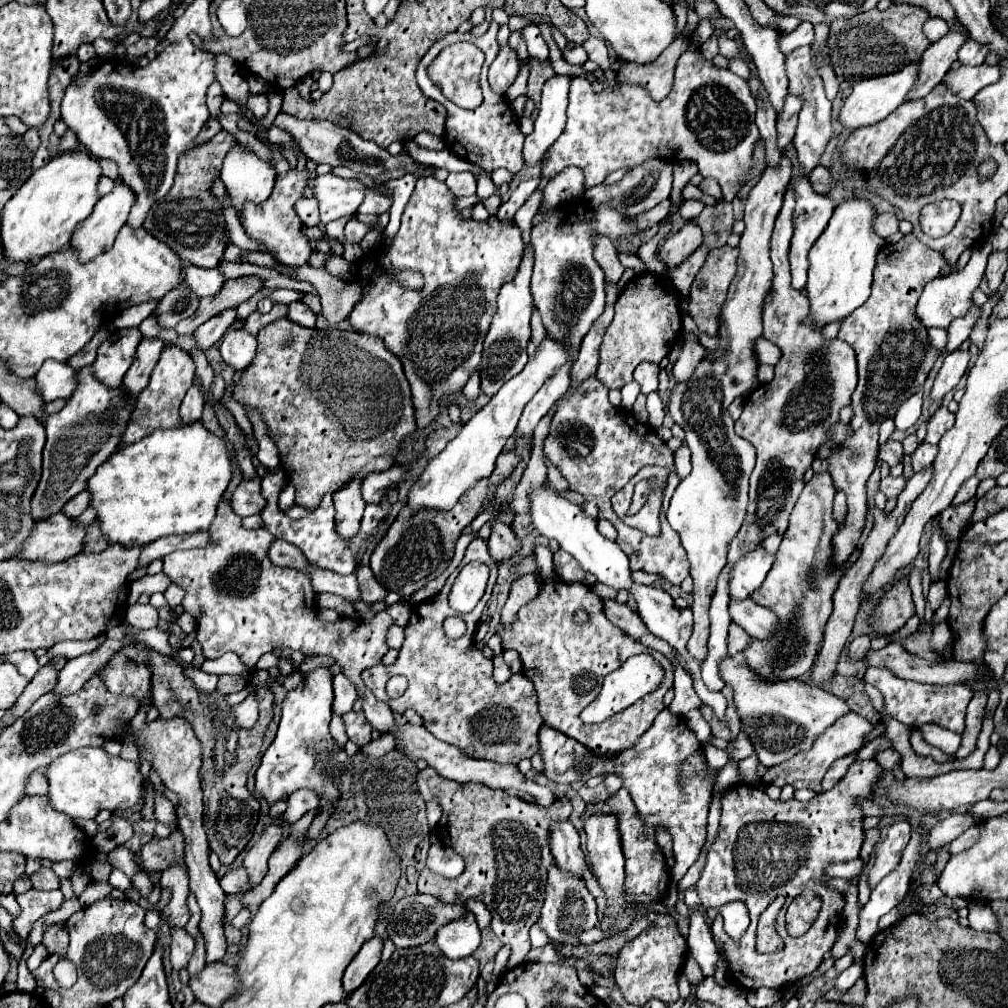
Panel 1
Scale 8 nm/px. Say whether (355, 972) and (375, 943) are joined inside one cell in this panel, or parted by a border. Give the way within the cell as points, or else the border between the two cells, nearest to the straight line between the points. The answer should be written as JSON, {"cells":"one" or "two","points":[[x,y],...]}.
{"cells":"one","points":[[365,959]]}

